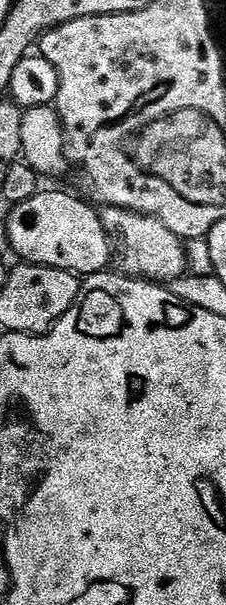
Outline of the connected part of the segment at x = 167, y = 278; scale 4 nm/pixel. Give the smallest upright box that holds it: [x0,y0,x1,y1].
[99,207,188,285]

